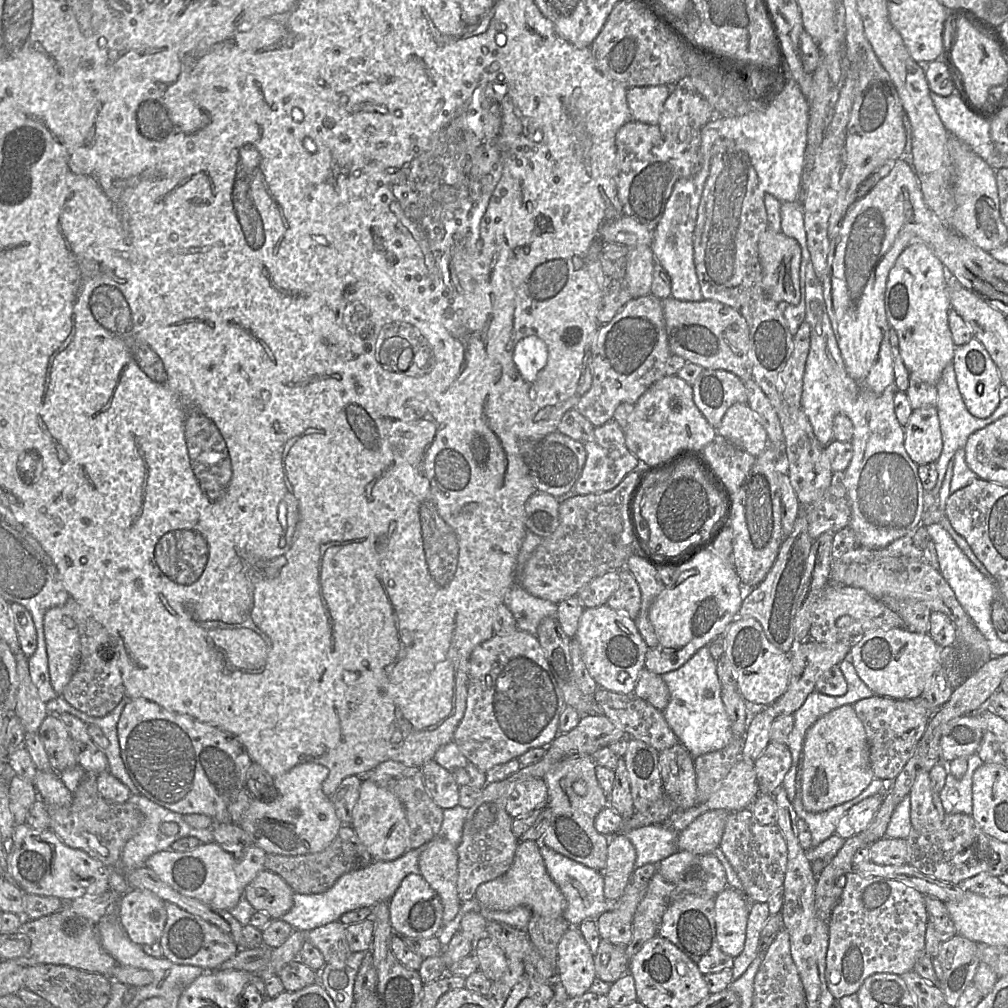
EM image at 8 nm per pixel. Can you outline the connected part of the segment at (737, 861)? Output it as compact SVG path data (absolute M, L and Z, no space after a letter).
M749 808L730 812L719 844L730 865L736 872L743 893L750 902L767 902L772 894L782 888L787 867L787 846L781 830L776 824L761 825Z

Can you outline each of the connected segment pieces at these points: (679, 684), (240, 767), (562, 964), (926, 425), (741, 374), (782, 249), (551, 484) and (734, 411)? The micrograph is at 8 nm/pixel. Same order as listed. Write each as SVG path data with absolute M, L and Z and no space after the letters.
M708 646L698 649L678 669L660 676L669 690L669 702L662 713L678 741L694 758L725 747L731 727L721 699L716 660L711 656Z
M143 698L131 699L128 701L117 724L117 735L119 739L121 758L126 771L131 777L131 780L139 794L159 806L178 814L188 815L198 813L209 816L214 823L231 823L231 817L228 813L228 805L241 790L245 789L246 772L253 762L249 757L246 748L235 736L218 727L199 721L189 715L168 711L158 704Z
M570 926L560 940L557 973L570 998L588 992L597 977L594 955L577 926Z
M936 407L913 409L904 430L904 446L913 462L917 465L935 463L943 449Z
M672 296L662 299L662 308L671 354L703 369L726 370L741 380L752 378L749 329L738 311L713 300L681 301Z
M767 228L760 235L758 253L765 295L777 304L785 301L791 305L797 305L800 301L799 269L801 263L801 247L799 243L781 231L775 232Z
M555 431L541 438L521 441L519 451L535 491L550 494L557 499L571 495L573 485L586 461L586 451L582 442Z
M735 403L725 412L716 434L754 457L768 446L767 433L747 403Z

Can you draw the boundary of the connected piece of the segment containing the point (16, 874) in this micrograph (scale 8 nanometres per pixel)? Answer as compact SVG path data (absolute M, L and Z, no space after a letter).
M15 824L13 846L9 856L8 876L11 877L25 893L41 896L55 896L64 904L83 896L97 896L109 889L111 867L92 858L81 849L71 848L65 844L51 829L38 830L27 824Z

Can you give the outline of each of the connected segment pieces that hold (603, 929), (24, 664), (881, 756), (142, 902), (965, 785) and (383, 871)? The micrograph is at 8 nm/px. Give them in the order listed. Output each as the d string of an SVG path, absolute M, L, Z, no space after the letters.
M610 908L596 918L601 939L628 946L632 939L632 914Z
M19 647L15 653L18 688L16 693L16 706L14 714L23 724L25 734L37 733L47 714L46 703L38 694L29 673L29 658Z
M878 695L859 700L853 707L866 732L875 778L894 781L912 756L931 717L913 711L913 704L904 700Z
M130 888L119 899L119 917L135 944L159 942L167 920L165 901L147 889Z
M978 753L968 757L967 770L962 778L955 778L948 770L940 799L945 814L972 814L972 778L975 770L983 764Z
M422 845L406 852L391 861L372 861L368 866L342 875L334 885L318 894L293 895L293 906L280 919L288 923L294 931L308 932L326 924L336 922L349 911L361 907L373 908L381 901L389 901L402 880L411 873L420 873L419 857L426 848Z

